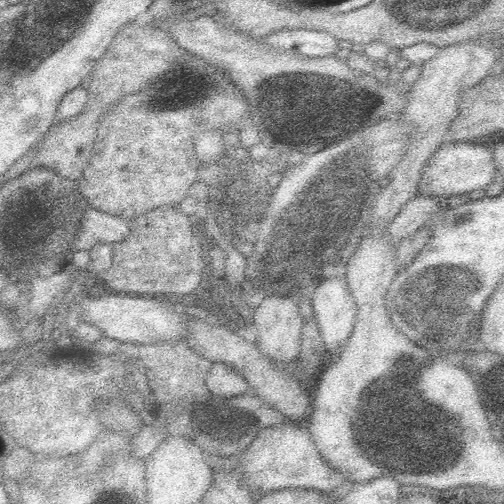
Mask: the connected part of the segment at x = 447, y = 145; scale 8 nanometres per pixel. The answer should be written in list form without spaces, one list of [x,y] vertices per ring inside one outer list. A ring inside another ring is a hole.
[[[444,141],[424,165],[418,192],[424,196],[436,195],[448,198],[448,196],[466,194],[478,188],[486,190],[488,184],[496,178],[495,174],[496,167],[491,150],[481,145],[480,142]]]

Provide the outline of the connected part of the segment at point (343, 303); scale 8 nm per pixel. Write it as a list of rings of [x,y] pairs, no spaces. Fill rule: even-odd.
[[[336,276],[326,278],[314,292],[312,306],[320,324],[324,347],[335,356],[352,332],[356,310],[352,290]]]

